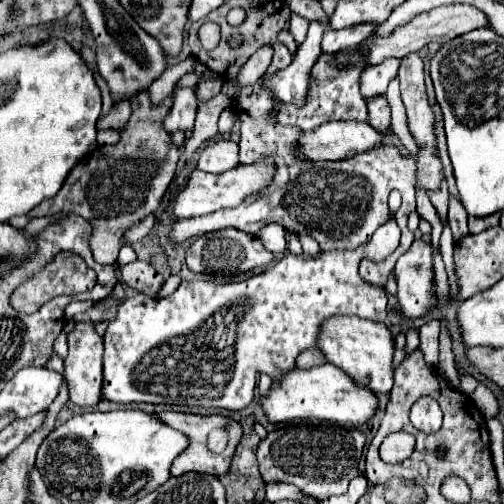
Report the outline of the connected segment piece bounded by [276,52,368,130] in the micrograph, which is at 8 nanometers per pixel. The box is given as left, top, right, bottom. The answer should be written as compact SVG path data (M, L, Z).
M356 52L356 56L352 56L354 64L340 70L334 64L328 64L328 54L322 54L318 58L318 62L312 68L312 76L310 76L310 92L308 92L308 102L302 108L296 108L292 104L282 106L282 110L276 112L276 122L278 124L290 124L290 126L298 126L302 130L314 130L320 124L328 122L328 120L368 120L368 110L366 110L366 100L360 94L360 72L364 70L364 60L362 54Z

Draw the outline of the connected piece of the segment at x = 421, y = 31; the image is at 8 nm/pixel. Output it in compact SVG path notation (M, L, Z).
M450 4L450 6L440 6L440 8L434 8L434 10L422 12L420 16L412 18L408 24L396 28L388 36L376 36L376 32L374 32L370 38L366 38L364 42L360 42L354 50L364 52L366 66L372 66L372 64L380 64L386 58L404 58L406 54L418 52L420 48L424 48L430 42L446 44L446 42L454 40L454 36L466 34L470 30L482 28L486 24L488 24L488 18L478 8L472 8L468 4Z

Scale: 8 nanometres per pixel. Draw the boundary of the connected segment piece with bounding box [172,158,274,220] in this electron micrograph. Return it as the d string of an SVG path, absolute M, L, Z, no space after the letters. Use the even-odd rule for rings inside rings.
M262 160L260 164L252 164L252 166L236 166L224 174L206 174L200 170L194 170L186 182L186 186L178 192L176 200L174 200L174 210L172 214L182 220L182 218L192 218L192 216L204 216L210 212L216 212L220 208L234 208L238 206L248 194L258 192L260 188L264 188L274 174L274 164L272 160Z

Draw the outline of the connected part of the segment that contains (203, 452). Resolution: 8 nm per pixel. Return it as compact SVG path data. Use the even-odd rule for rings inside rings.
M158 410L154 412L158 420L164 420L164 424L176 428L178 432L184 432L188 436L188 448L176 456L172 462L172 476L182 476L184 472L200 472L200 474L214 474L220 476L228 472L232 456L236 452L236 446L242 438L242 426L226 416L196 416L196 414L182 414L172 410ZM216 436L216 442L214 442Z

